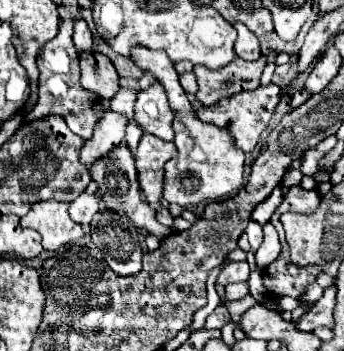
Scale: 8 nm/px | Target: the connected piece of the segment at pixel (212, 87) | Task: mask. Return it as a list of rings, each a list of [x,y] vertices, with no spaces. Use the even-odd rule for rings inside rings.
[[[236,58],[226,68],[220,70],[194,66],[194,74],[200,86],[200,90],[196,92],[196,100],[202,106],[210,106],[224,96],[232,96],[244,90],[254,90],[260,86],[260,74],[264,66],[266,66],[264,58],[246,64],[242,64],[242,58]]]

